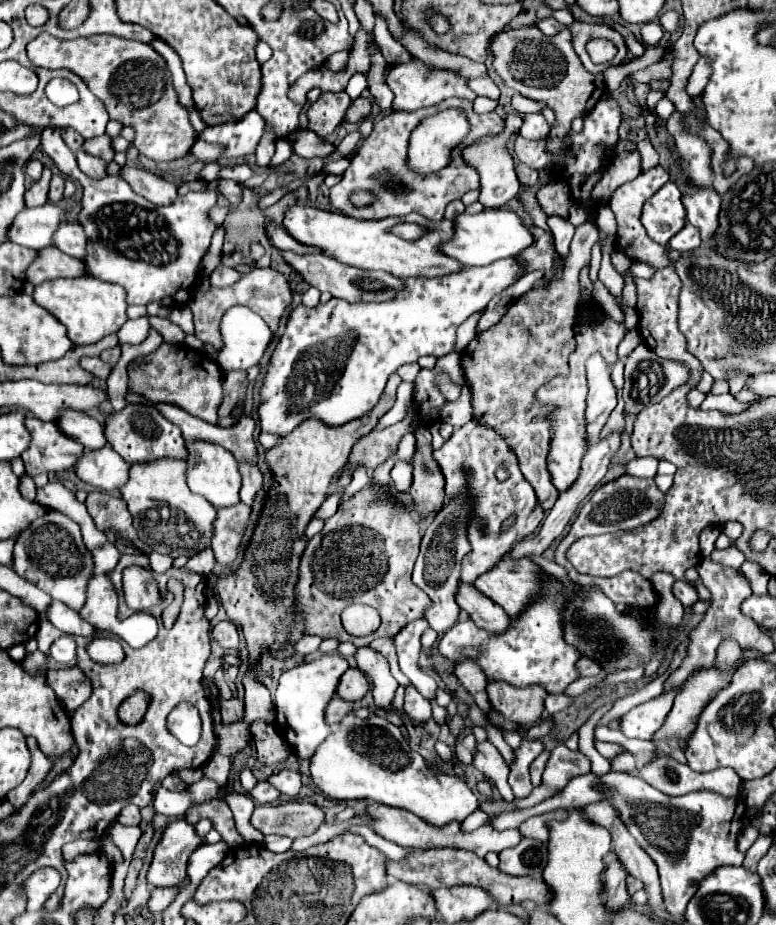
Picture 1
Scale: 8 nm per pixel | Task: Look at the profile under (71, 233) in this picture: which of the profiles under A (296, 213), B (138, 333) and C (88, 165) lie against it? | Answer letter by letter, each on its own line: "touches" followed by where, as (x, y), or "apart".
A: apart
B: apart
C: apart

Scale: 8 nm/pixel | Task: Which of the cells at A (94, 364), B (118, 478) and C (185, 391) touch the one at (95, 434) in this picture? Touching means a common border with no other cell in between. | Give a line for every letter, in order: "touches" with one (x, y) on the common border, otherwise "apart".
A: apart
B: touches (96, 448)
C: apart

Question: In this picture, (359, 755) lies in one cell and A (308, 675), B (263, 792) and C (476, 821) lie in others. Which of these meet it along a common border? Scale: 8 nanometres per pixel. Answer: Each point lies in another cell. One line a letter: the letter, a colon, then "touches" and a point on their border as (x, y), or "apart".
A: touches (319, 745)
B: apart
C: touches (469, 815)

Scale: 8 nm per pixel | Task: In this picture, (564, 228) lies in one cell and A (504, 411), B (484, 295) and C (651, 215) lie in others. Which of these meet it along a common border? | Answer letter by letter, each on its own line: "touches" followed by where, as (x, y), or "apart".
A: touches (570, 244)
B: apart
C: apart

